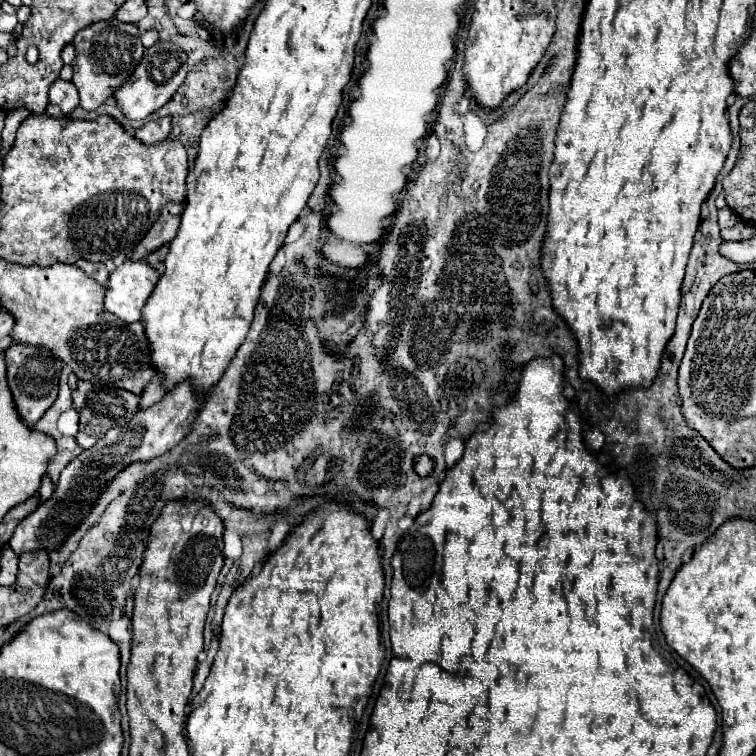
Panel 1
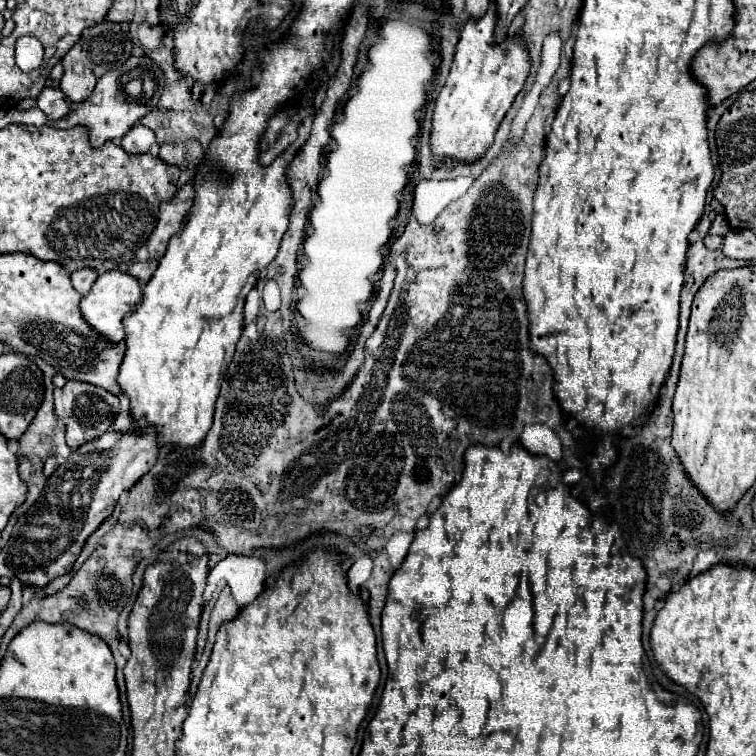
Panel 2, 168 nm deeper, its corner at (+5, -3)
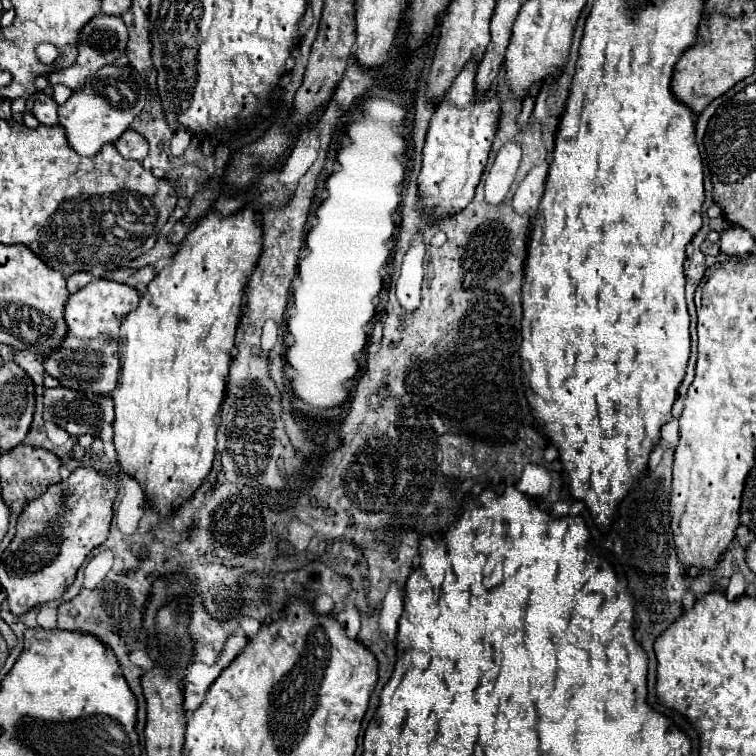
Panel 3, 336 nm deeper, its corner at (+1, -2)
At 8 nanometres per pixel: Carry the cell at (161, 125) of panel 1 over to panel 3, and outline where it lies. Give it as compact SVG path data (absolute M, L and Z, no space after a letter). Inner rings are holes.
M127 130L127 134L123 134L119 140L117 140L117 150L123 158L127 160L143 160L147 156L147 142L145 138L135 132L135 130Z

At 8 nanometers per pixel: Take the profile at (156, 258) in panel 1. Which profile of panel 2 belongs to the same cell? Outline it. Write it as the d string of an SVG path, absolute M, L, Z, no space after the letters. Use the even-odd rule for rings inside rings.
M149 259L149 261L133 263L133 265L127 269L127 273L129 273L131 277L135 277L141 285L145 285L145 283L151 279L151 275L155 273L155 269L157 269L157 261Z

